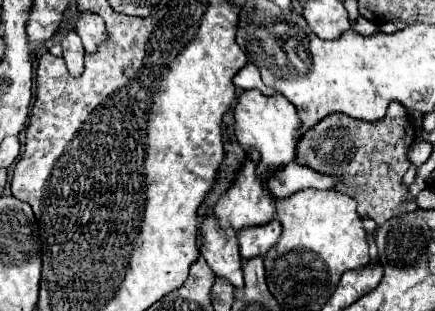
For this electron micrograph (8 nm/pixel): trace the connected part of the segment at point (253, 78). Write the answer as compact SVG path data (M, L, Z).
M247 64L243 70L239 70L239 74L233 78L233 82L235 82L235 86L239 86L239 88L243 88L243 90L253 90L253 88L257 88L257 90L261 90L265 96L273 96L273 94L275 94L275 90L267 88L267 86L261 82L259 70L257 70L253 64Z

